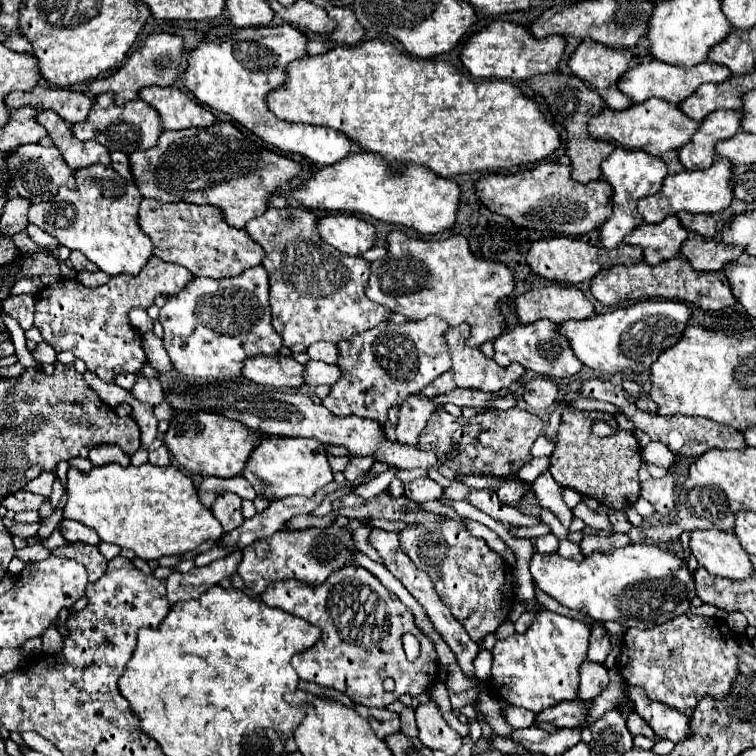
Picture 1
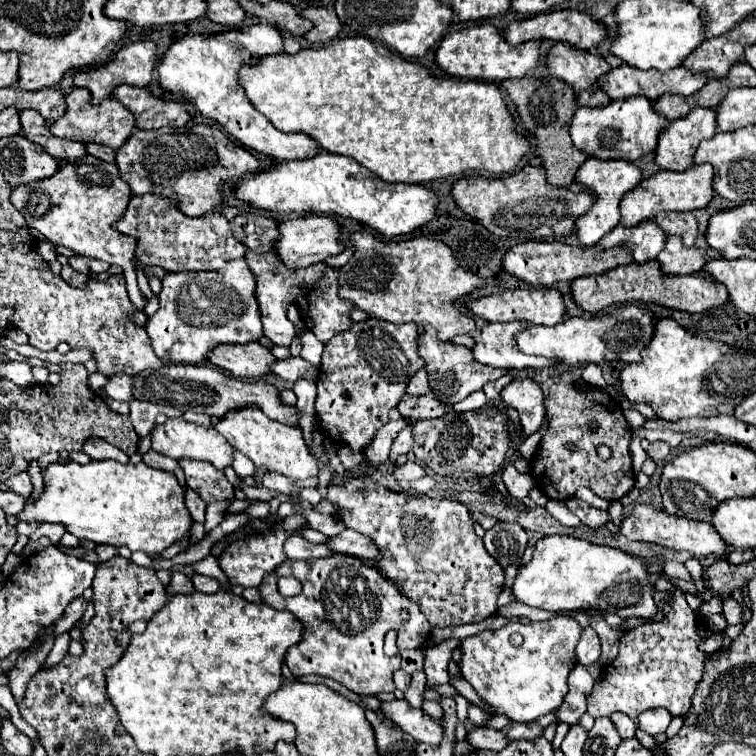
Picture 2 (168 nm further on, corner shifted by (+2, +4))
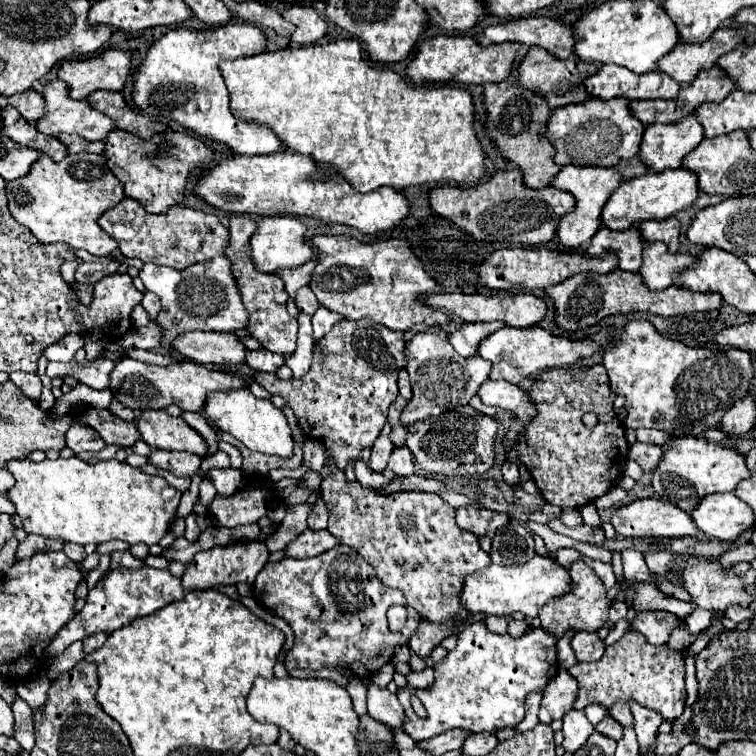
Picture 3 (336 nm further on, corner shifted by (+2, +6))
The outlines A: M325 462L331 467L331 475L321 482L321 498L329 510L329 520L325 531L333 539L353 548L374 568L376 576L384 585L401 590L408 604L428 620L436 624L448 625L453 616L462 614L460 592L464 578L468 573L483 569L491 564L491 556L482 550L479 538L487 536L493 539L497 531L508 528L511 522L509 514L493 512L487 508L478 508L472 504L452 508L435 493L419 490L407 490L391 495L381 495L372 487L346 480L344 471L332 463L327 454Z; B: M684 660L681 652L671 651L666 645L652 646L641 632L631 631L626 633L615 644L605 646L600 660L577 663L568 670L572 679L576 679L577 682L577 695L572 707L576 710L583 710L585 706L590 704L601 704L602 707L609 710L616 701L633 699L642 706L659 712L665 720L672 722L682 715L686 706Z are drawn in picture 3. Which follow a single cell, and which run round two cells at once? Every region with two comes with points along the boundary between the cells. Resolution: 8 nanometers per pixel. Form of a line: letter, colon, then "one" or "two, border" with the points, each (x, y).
A: two, border (455, 509), (455, 522), (473, 534), (477, 539)
B: one

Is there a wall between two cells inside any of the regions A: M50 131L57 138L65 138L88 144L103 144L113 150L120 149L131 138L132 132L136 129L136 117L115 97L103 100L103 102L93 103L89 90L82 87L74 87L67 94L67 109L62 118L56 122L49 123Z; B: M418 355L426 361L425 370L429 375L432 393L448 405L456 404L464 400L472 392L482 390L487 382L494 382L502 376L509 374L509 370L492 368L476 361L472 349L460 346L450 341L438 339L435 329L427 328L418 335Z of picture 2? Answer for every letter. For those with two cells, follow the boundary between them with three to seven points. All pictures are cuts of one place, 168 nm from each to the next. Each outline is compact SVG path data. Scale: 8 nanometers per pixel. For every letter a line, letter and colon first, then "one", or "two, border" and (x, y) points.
A: one
B: one

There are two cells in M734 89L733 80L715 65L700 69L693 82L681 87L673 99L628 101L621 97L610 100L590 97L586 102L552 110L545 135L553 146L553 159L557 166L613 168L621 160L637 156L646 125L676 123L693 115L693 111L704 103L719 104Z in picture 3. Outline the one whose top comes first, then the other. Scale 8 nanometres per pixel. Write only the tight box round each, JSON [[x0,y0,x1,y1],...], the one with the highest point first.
[[628,65,736,125],[545,97,646,168]]

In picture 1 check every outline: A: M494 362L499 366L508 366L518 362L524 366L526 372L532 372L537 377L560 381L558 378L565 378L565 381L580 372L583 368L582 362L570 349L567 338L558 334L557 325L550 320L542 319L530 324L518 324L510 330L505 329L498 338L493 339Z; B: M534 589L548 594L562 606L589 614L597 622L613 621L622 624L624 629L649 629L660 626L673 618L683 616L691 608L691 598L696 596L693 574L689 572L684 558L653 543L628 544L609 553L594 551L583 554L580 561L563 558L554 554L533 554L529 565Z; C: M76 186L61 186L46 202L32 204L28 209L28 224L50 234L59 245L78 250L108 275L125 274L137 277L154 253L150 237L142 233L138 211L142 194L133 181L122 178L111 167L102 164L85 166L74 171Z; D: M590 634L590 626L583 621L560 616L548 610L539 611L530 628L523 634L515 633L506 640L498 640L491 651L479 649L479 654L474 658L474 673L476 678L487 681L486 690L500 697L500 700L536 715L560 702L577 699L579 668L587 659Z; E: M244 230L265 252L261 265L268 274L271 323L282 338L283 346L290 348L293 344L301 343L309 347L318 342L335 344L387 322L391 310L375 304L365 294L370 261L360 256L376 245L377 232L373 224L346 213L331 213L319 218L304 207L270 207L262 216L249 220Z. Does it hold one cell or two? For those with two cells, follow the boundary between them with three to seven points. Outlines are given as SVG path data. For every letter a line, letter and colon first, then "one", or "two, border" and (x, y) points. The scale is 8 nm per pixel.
A: one
B: one
C: one
D: two, border (491, 651), (491, 668), (487, 680)
E: two, border (319, 218), (316, 221), (316, 230), (324, 242), (332, 245), (342, 253), (359, 257)

